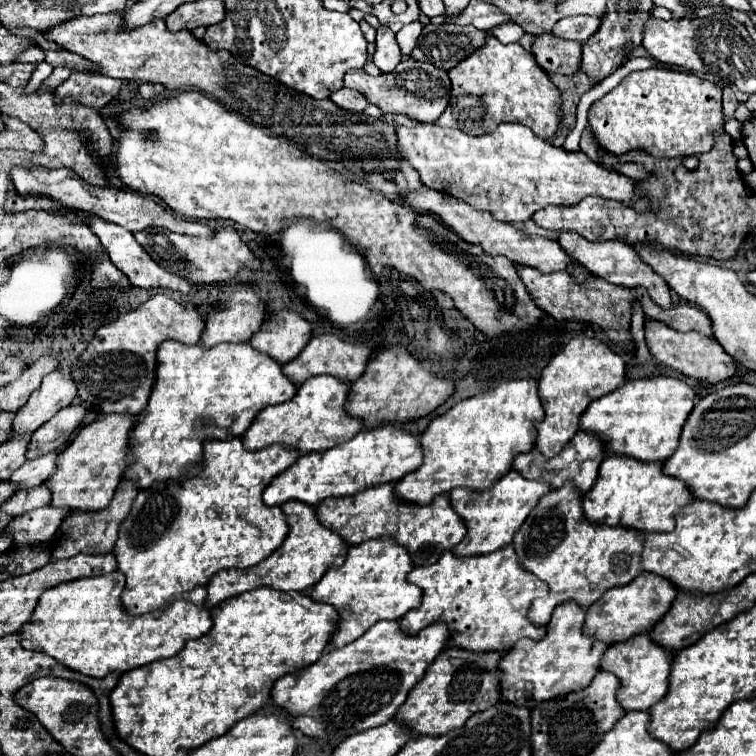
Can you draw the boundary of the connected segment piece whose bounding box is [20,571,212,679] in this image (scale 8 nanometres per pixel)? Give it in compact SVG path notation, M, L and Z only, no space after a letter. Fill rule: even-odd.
M114 571L110 575L68 581L60 587L44 591L34 615L20 629L22 647L42 651L72 671L102 679L112 671L124 673L152 661L172 657L182 651L186 641L198 639L210 631L212 619L208 617L208 609L200 611L202 623L198 621L196 633L182 633L184 627L172 627L170 621L156 619L154 613L138 617L128 615L120 603L122 583L124 575Z

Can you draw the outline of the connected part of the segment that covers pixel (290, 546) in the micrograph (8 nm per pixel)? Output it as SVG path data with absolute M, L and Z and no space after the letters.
M288 501L280 509L288 523L286 541L270 557L266 557L262 563L258 563L250 569L230 569L230 571L218 573L206 587L206 591L208 591L206 607L208 609L222 603L228 597L234 597L238 593L244 593L244 591L250 591L250 589L256 589L262 585L278 589L278 591L304 591L304 589L312 587L314 583L318 583L330 567L340 567L344 563L348 545L340 539L340 535L336 531L326 529L318 521L314 507L310 507L306 503L298 503L298 501Z

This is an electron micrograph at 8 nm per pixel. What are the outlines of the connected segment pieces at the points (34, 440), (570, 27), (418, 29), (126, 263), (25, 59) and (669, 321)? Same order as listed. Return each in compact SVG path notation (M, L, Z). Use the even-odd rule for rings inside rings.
M68 405L66 409L58 411L48 423L34 431L26 451L26 459L36 459L50 451L62 449L62 445L66 445L72 433L80 427L84 415L86 415L84 405Z
M576 15L576 17L568 17L562 19L554 25L552 33L558 35L560 39L574 39L584 43L588 37L594 35L594 31L600 27L600 19L598 17L590 17L590 15Z
M414 21L414 23L406 25L406 27L402 27L402 29L396 33L396 39L398 39L400 51L402 51L404 57L410 57L412 49L414 49L416 43L418 43L420 33L422 33L422 25L420 25L418 21Z
M92 217L90 221L90 229L94 231L94 235L100 239L100 243L104 245L106 253L110 255L112 263L126 273L126 277L134 283L134 287L142 287L142 289L150 289L150 287L166 287L166 289L172 289L172 291L180 291L180 293L192 293L192 285L188 281L184 281L182 277L174 275L174 273L168 273L166 269L162 269L140 245L138 241L134 239L134 235L130 231L126 231L124 227L120 225L114 225L114 223L108 223L100 217Z
M30 47L30 49L26 49L22 55L20 55L20 59L18 59L20 63L42 63L44 61L44 51L40 49L40 47Z
M636 289L636 299L640 301L646 317L650 317L650 319L666 323L668 327L674 327L676 331L698 331L698 333L714 337L710 317L704 311L700 311L698 307L676 305L672 309L662 309L656 303L652 303L648 293L638 293L638 289Z

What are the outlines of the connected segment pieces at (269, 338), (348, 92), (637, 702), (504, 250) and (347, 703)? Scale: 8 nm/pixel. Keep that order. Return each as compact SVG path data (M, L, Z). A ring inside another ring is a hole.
M280 311L268 317L260 331L250 339L250 345L264 355L272 355L280 365L298 357L302 347L310 341L312 327L294 311Z
M342 87L342 89L338 89L336 93L332 93L330 99L332 99L338 107L342 107L342 109L358 111L358 113L364 111L364 109L370 105L364 95L360 95L358 91L352 91L352 89L348 89L348 87Z
M642 633L628 639L626 643L610 645L602 657L600 669L618 677L620 681L618 703L624 707L624 711L648 711L668 691L670 663L672 663L672 655L662 647L658 647L656 643L652 643L648 633Z
M422 187L422 189L418 189L414 193L408 193L408 195L402 195L402 197L404 197L404 203L414 207L416 211L426 211L426 213L430 211L430 213L438 215L442 219L442 223L448 225L452 231L456 231L456 235L460 239L464 239L466 243L472 243L472 245L480 245L486 255L504 255L512 263L534 267L534 269L538 269L542 273L570 269L570 275L576 279L578 285L586 283L586 279L590 277L590 271L584 269L572 255L568 255L560 247L558 241L552 241L552 239L546 239L546 237L538 237L538 235L528 235L528 233L516 229L510 223L500 223L490 213L478 211L478 209L470 207L468 203L462 203L460 199L454 199L452 195L446 195L446 193Z
M378 621L362 637L348 643L346 647L330 649L316 663L304 667L300 675L284 675L278 679L272 687L270 701L294 719L294 729L316 741L342 741L350 735L356 735L358 731L380 727L382 723L394 719L396 709L406 701L408 691L424 677L428 665L444 649L448 635L448 627L442 623L434 623L412 637L400 631L398 621Z

